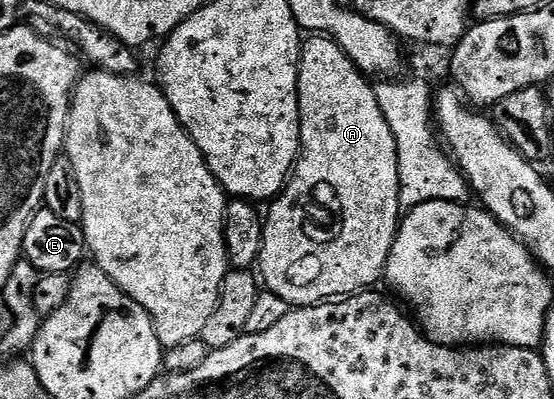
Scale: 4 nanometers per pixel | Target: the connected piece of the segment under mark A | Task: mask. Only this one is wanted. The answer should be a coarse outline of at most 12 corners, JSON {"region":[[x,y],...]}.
{"region":[[299,55],[299,155],[257,269],[292,307],[370,290],[401,220],[372,82]]}

